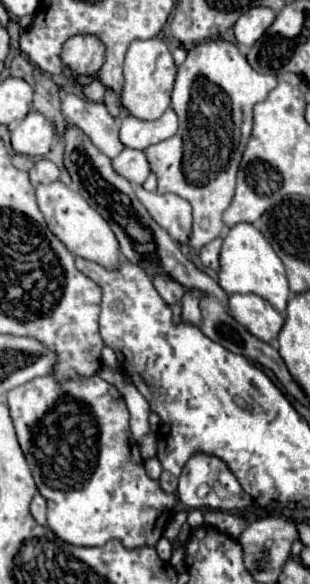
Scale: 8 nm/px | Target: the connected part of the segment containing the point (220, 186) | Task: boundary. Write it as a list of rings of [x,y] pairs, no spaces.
[[[210,40],[192,48],[186,62],[178,68],[172,90],[172,110],[180,118],[178,134],[144,152],[152,172],[158,176],[158,190],[178,194],[192,206],[188,246],[206,246],[224,232],[222,214],[232,202],[236,172],[244,152],[240,146],[242,100],[264,100],[274,86],[274,76],[258,74],[240,50],[226,40]]]

